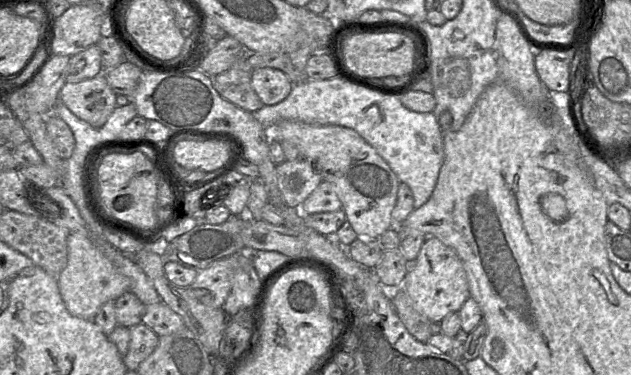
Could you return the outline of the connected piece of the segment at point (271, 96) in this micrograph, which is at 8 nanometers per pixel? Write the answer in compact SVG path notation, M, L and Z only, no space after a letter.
M271 67L253 69L251 84L264 105L274 105L283 101L294 85L283 71Z

